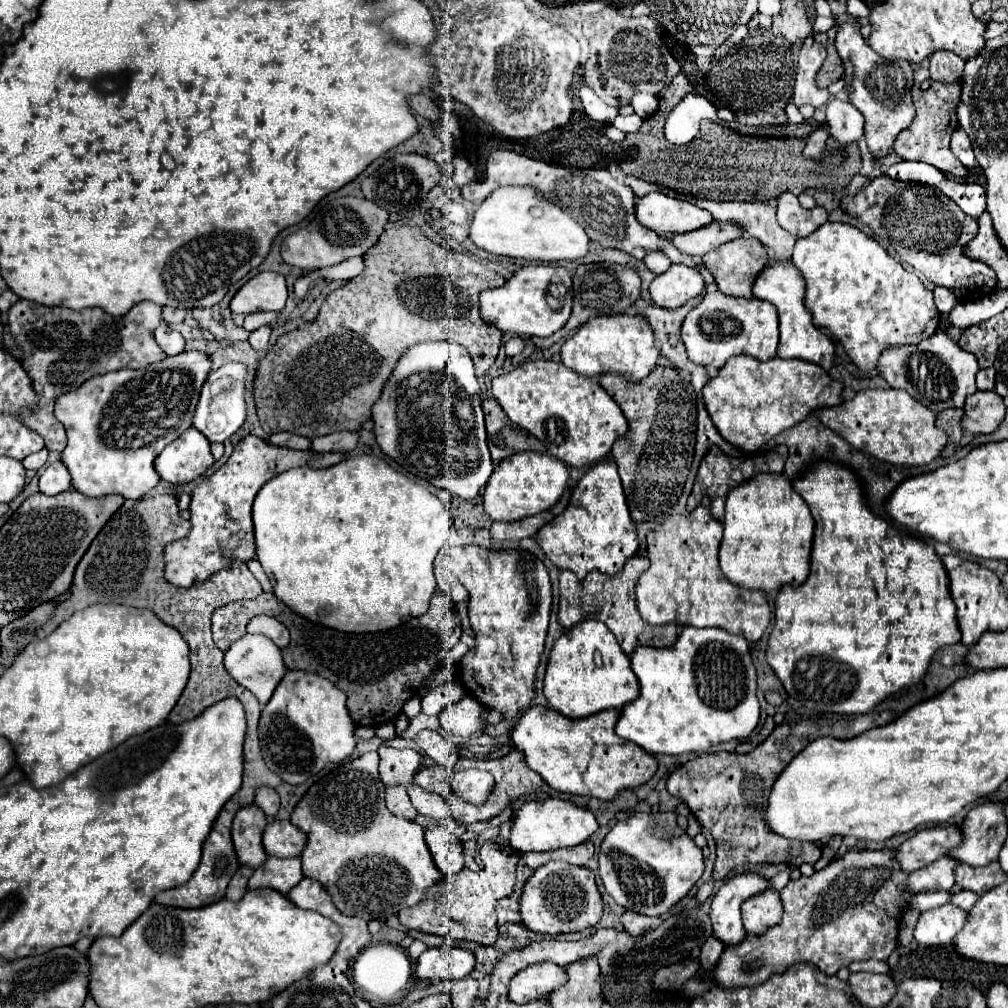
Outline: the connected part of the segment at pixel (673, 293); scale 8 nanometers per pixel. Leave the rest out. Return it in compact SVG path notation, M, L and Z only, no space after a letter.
M671 265L669 271L657 275L649 287L651 299L657 307L675 311L689 299L701 295L705 281L701 273L687 265Z

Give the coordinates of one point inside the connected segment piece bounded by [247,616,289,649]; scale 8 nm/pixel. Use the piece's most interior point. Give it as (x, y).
(269, 626)

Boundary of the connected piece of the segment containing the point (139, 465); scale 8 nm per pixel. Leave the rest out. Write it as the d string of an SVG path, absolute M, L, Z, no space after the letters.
M183 351L153 367L93 377L77 391L61 395L55 403L55 417L67 429L69 443L61 461L73 477L73 489L87 497L117 493L125 499L141 499L151 491L161 479L153 461L171 439L193 425L193 407L209 369L211 361L205 353Z

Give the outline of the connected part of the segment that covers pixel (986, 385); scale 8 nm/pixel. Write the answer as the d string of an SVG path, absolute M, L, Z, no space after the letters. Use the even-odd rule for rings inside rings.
M993 367L979 369L979 373L977 373L977 389L979 391L991 391L993 387L995 387L995 371L993 371Z

